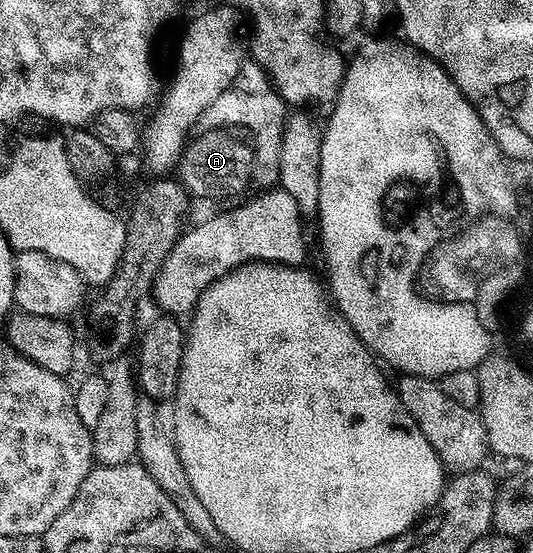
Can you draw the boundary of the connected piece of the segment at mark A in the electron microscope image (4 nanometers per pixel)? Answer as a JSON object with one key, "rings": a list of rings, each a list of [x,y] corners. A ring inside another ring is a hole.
{"rings":[[[204,131],[200,136],[193,138],[184,148],[178,164],[179,182],[183,184],[189,196],[197,195],[200,199],[228,199],[236,195],[248,183],[254,168],[254,152],[247,142],[239,143],[232,135],[224,131]]]}

